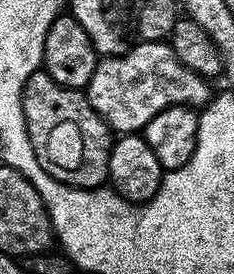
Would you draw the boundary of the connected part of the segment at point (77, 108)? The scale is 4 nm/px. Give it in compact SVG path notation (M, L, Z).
M41 68L26 80L22 108L34 156L38 156L38 164L54 180L78 190L95 190L109 181L114 134L102 116L98 116L84 90L71 90L58 84Z

